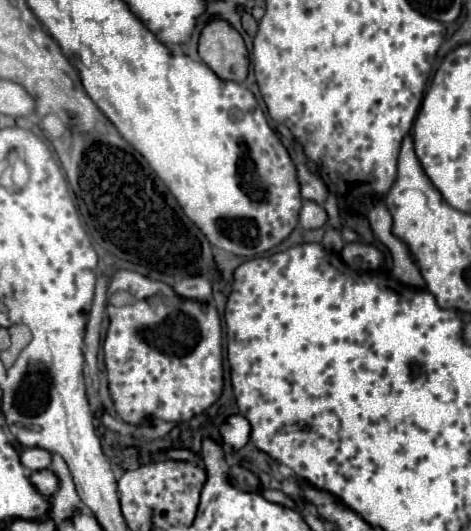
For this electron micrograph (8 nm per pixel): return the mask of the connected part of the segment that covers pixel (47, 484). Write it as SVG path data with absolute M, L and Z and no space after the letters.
M39 470L39 472L33 472L31 474L31 482L33 486L43 494L43 496L51 496L57 492L59 488L59 478L53 470Z

